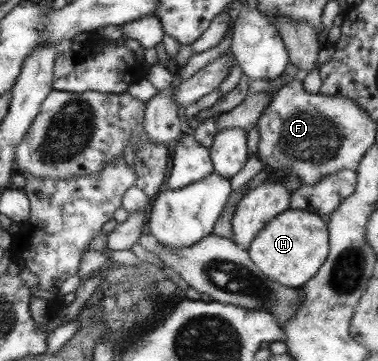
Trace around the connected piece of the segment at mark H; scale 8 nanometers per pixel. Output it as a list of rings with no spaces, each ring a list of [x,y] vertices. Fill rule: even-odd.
[[[289,208],[259,231],[248,251],[251,260],[271,281],[297,289],[313,279],[329,258],[329,225],[323,222],[318,213]]]

